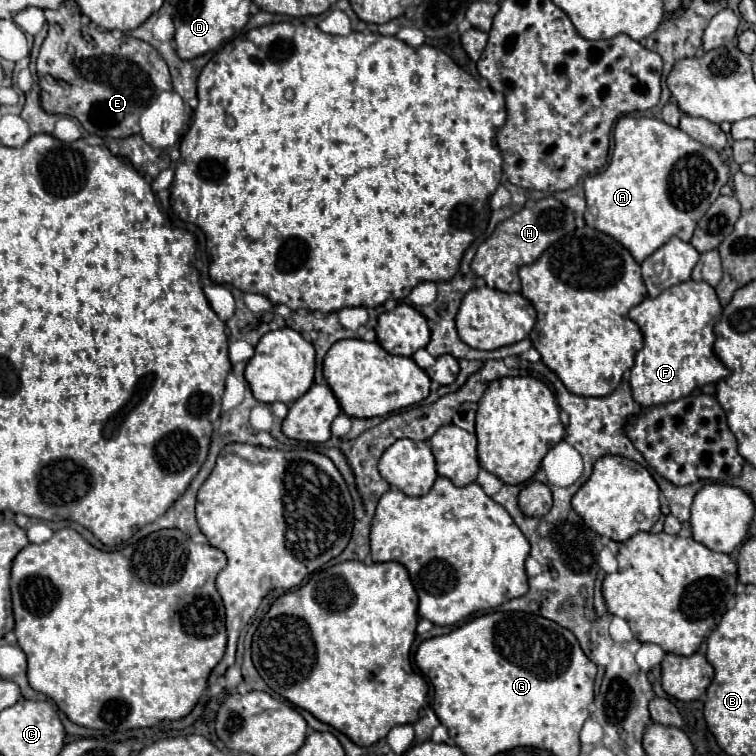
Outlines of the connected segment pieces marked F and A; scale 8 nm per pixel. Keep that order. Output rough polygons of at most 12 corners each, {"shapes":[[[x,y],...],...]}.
{"shapes":[[[691,279],[629,311],[629,377],[645,409],[731,373],[715,357],[723,307]],[[621,117],[585,223],[643,263],[689,241],[719,197],[719,153]]]}

